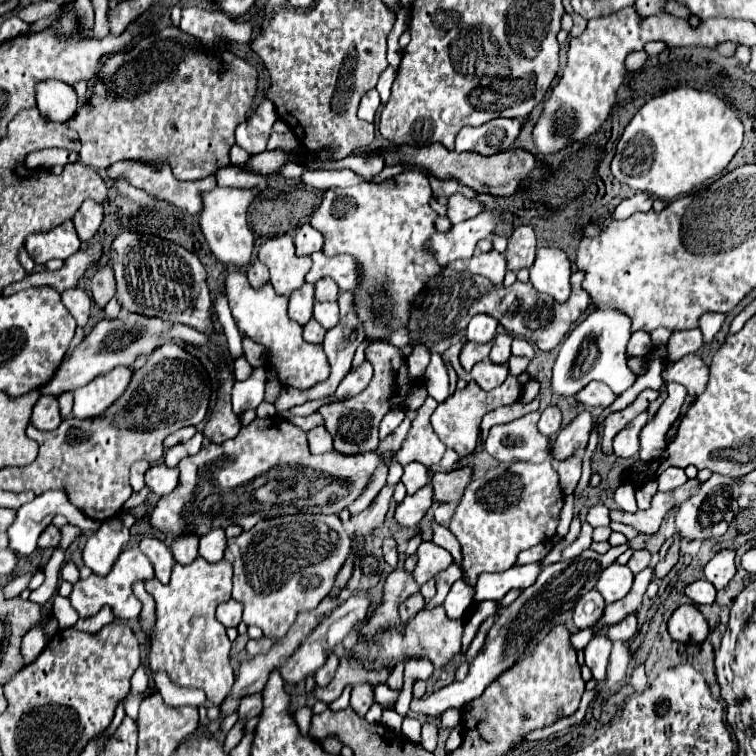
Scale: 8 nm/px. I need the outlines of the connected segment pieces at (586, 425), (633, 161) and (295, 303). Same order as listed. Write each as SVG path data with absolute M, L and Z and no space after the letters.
M587 411L579 413L567 427L561 429L561 433L551 443L551 457L555 461L565 461L577 449L585 449L589 431L591 431L591 423L593 423L591 413L587 413Z
M677 87L647 101L625 127L611 163L613 175L655 197L671 201L719 175L743 141L743 123L721 97L707 89Z
M303 283L297 291L289 295L289 317L299 325L305 325L313 313L313 285Z

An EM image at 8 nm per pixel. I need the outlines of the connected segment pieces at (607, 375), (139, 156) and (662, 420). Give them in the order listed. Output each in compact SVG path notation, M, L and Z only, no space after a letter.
M593 311L565 339L551 373L551 391L561 397L573 397L591 381L607 383L617 395L629 389L637 375L627 367L625 345L631 337L629 319L621 311Z
M167 27L139 39L131 49L109 55L95 75L89 101L67 121L67 125L79 135L79 161L99 173L117 161L131 159L141 161L151 169L161 169L167 163L181 181L205 179L229 165L227 155L235 145L235 129L251 111L255 91L255 67L229 51L205 53L193 37L177 27Z
M667 383L667 393L669 397L663 401L659 411L647 421L647 425L639 433L639 445L641 445L639 459L641 461L653 461L661 455L661 451L665 451L667 447L665 433L677 421L679 409L687 397L685 387L681 387L679 383Z

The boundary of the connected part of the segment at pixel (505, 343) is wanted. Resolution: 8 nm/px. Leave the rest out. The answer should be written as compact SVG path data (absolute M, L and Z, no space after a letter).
M507 333L495 337L493 347L491 347L491 353L489 353L491 363L507 363L507 359L511 357L511 351L509 351L509 343L511 341L513 341L513 337L507 335Z

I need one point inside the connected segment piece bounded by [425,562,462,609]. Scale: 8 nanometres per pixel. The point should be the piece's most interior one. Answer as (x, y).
(444, 579)

